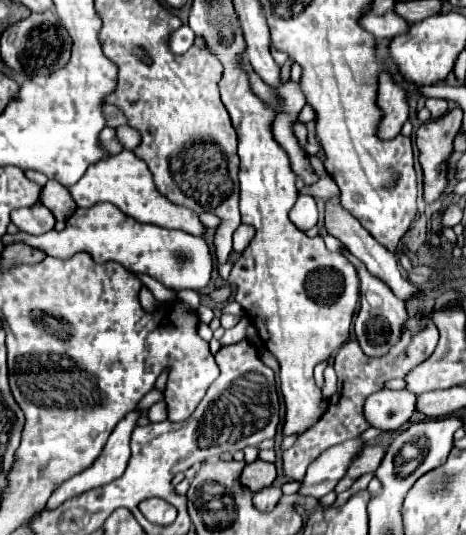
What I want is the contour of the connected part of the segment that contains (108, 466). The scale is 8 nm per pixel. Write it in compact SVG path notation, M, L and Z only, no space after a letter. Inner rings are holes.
M133 411L133 413L127 413L127 417L113 429L113 433L111 433L111 437L109 437L109 443L105 445L105 451L101 451L101 455L99 455L99 459L95 459L95 463L89 467L89 469L85 469L85 471L81 471L79 475L73 475L69 481L65 481L65 483L61 483L55 491L53 491L53 495L49 497L49 501L47 501L47 505L45 505L45 509L57 509L61 503L65 503L67 499L73 499L73 497L79 497L83 491L91 491L91 489L97 489L97 487L103 487L103 485L107 485L107 483L111 483L113 479L117 479L117 477L121 477L123 473L125 473L125 469L127 469L127 463L129 463L129 457L131 457L131 453L129 453L129 439L131 439L131 433L133 433L133 429L137 427L137 421L139 421L139 417L141 417L143 413L141 411Z

